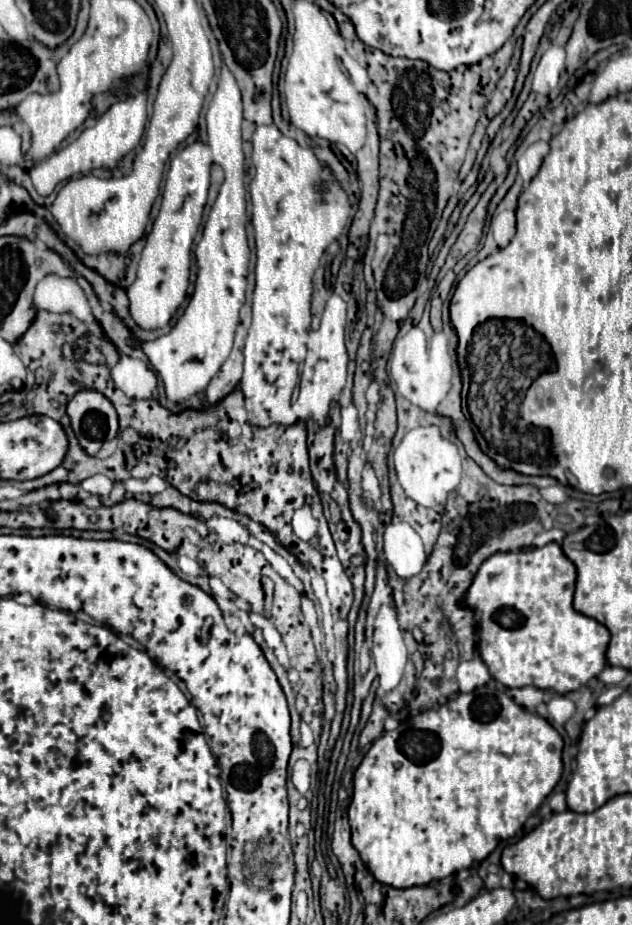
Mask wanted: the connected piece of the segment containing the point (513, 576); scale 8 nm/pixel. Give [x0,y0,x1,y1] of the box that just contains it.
[466,543,610,693]

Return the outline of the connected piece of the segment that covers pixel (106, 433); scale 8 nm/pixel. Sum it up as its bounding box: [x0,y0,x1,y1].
[68,391,118,455]

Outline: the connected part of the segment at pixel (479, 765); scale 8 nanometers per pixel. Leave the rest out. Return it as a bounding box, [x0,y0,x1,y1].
[348,689,564,889]

